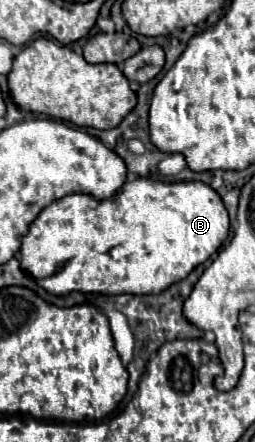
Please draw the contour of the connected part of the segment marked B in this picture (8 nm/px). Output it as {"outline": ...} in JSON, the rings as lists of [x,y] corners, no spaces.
{"outline":[[[135,178],[135,180],[125,182],[107,200],[95,200],[93,196],[87,196],[87,194],[71,194],[71,196],[65,196],[65,198],[55,200],[53,204],[49,204],[37,216],[37,220],[31,224],[27,236],[21,238],[19,262],[21,262],[21,268],[27,274],[31,274],[41,288],[45,288],[49,294],[55,294],[55,296],[67,296],[71,292],[83,292],[83,294],[93,292],[93,294],[107,294],[107,296],[117,296],[117,294],[161,294],[163,290],[167,290],[167,286],[183,280],[195,266],[203,264],[211,254],[215,254],[219,250],[219,246],[227,240],[227,236],[229,236],[229,216],[227,216],[227,210],[223,206],[219,194],[211,186],[207,186],[203,182],[173,182],[173,184],[167,184],[167,182],[161,182],[161,180]]]}

